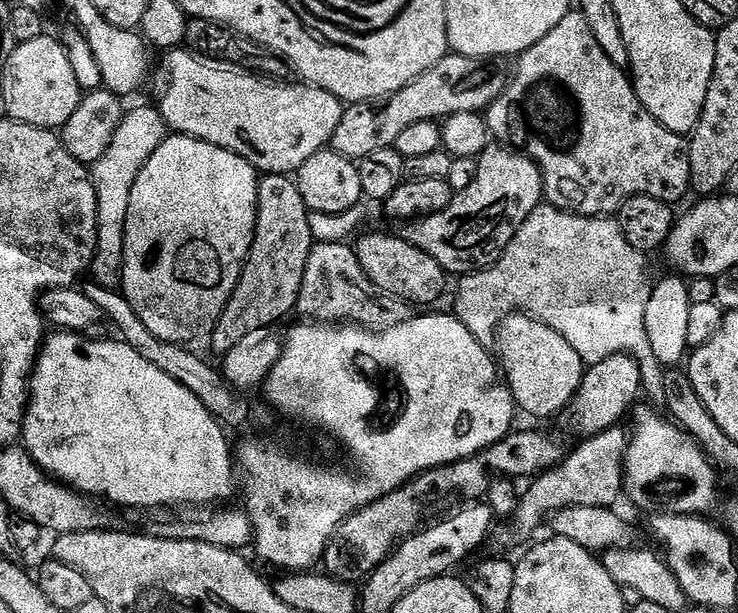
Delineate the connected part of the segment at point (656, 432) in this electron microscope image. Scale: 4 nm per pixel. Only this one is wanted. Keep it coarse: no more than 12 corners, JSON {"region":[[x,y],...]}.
{"region":[[635,413],[627,495],[696,518],[716,465],[671,419]]}

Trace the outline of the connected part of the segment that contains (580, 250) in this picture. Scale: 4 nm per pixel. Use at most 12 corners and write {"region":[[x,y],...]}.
{"region":[[544,202],[454,315],[488,346],[521,311],[664,394],[648,280],[615,219]]}

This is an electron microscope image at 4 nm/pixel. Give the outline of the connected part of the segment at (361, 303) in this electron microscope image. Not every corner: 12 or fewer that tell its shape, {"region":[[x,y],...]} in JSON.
{"region":[[310,250],[299,315],[373,330],[409,305],[362,270],[355,251]]}

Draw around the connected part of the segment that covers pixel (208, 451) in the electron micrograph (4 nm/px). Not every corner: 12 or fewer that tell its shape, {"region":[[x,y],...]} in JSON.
{"region":[[56,330],[23,447],[120,508],[238,492],[229,433],[123,339]]}

